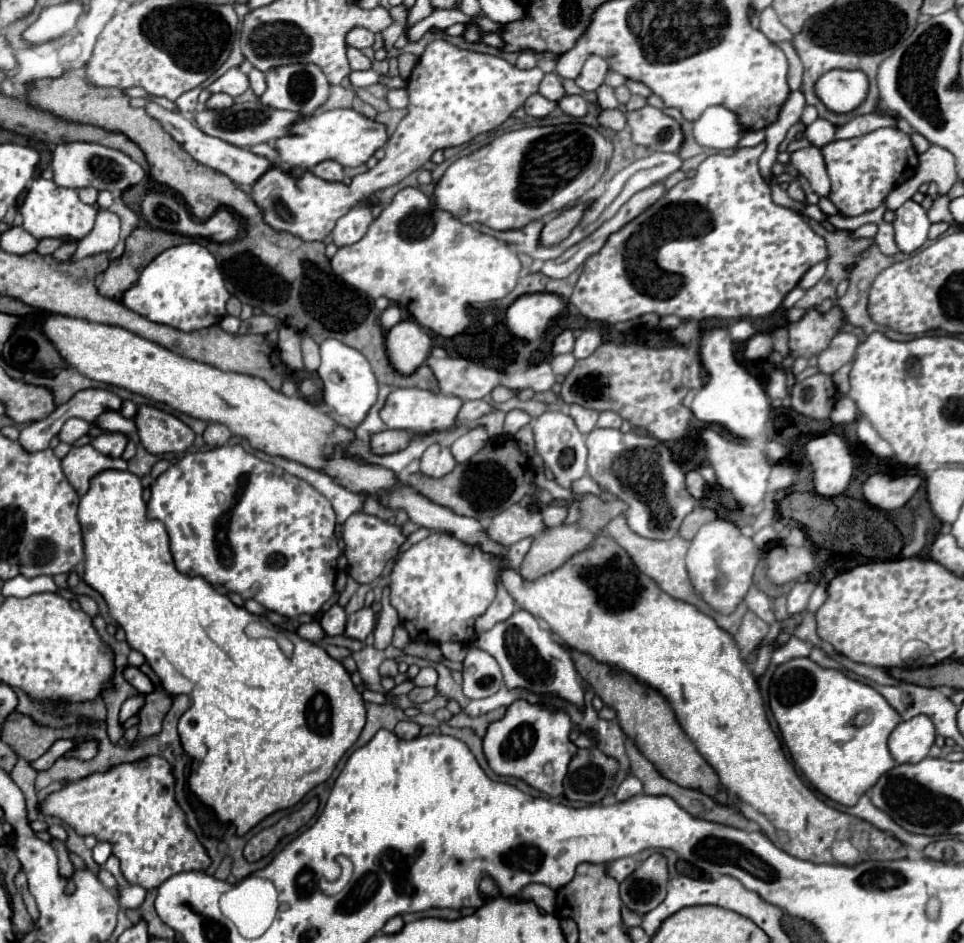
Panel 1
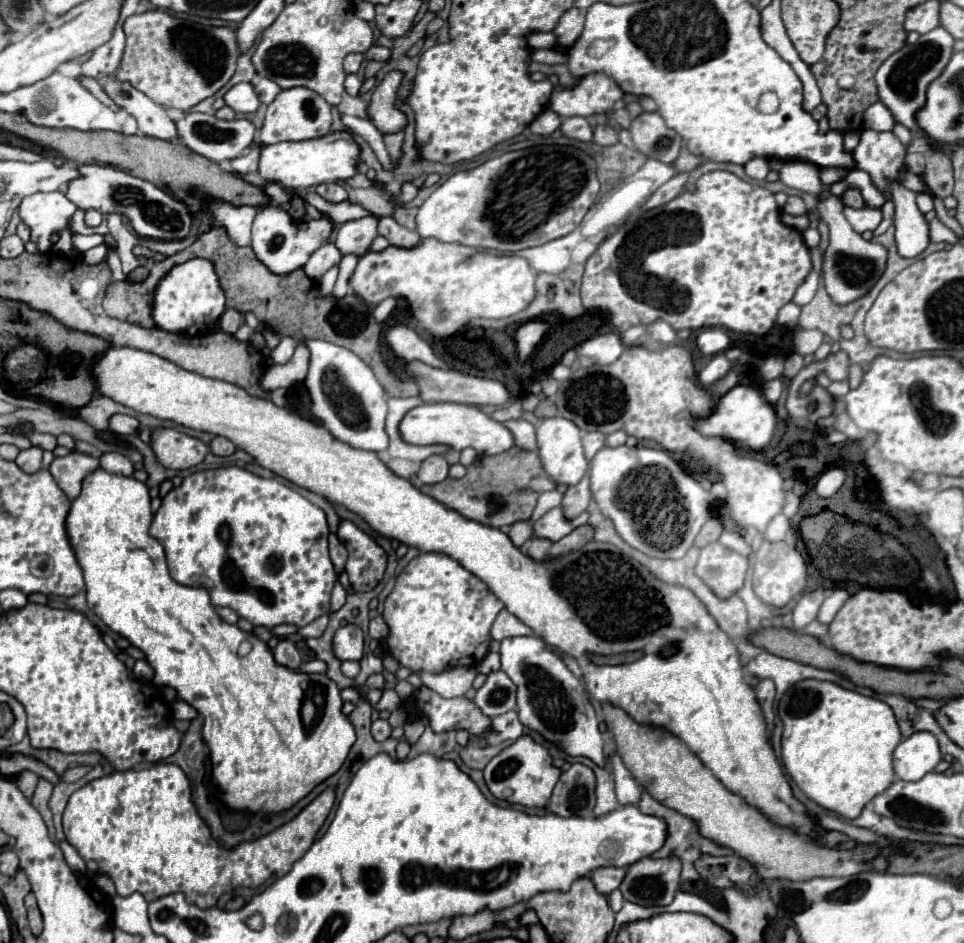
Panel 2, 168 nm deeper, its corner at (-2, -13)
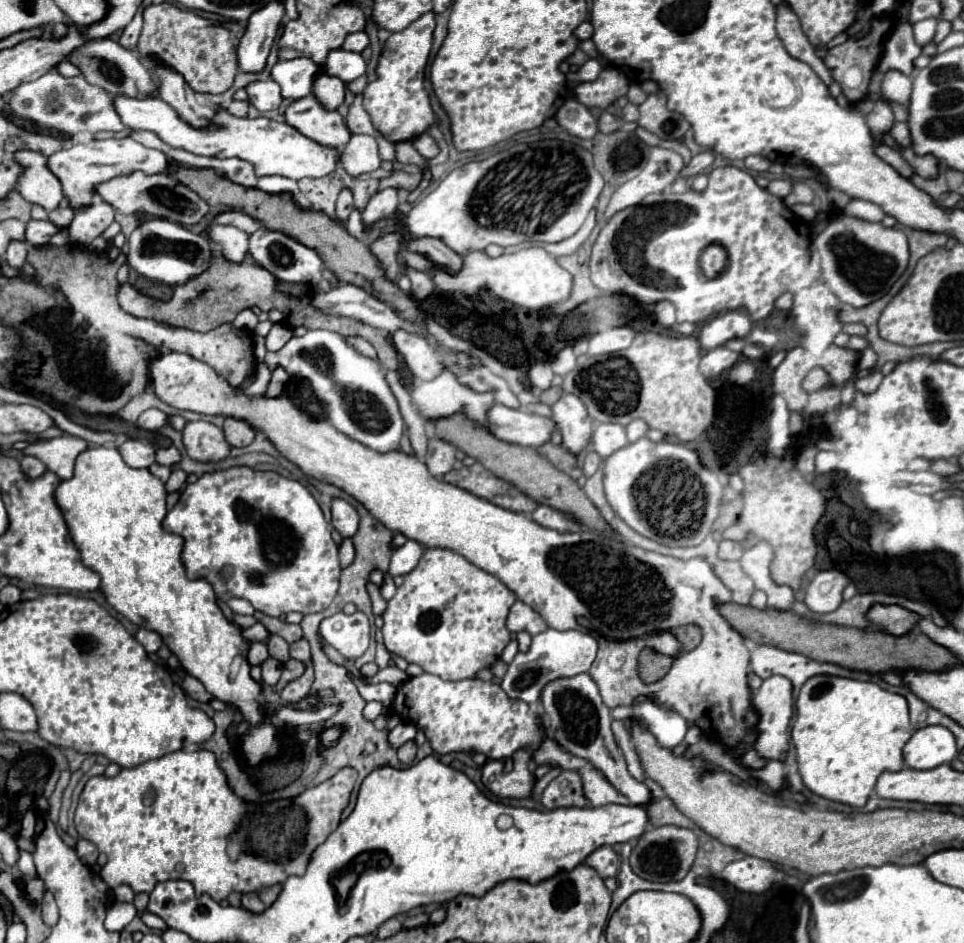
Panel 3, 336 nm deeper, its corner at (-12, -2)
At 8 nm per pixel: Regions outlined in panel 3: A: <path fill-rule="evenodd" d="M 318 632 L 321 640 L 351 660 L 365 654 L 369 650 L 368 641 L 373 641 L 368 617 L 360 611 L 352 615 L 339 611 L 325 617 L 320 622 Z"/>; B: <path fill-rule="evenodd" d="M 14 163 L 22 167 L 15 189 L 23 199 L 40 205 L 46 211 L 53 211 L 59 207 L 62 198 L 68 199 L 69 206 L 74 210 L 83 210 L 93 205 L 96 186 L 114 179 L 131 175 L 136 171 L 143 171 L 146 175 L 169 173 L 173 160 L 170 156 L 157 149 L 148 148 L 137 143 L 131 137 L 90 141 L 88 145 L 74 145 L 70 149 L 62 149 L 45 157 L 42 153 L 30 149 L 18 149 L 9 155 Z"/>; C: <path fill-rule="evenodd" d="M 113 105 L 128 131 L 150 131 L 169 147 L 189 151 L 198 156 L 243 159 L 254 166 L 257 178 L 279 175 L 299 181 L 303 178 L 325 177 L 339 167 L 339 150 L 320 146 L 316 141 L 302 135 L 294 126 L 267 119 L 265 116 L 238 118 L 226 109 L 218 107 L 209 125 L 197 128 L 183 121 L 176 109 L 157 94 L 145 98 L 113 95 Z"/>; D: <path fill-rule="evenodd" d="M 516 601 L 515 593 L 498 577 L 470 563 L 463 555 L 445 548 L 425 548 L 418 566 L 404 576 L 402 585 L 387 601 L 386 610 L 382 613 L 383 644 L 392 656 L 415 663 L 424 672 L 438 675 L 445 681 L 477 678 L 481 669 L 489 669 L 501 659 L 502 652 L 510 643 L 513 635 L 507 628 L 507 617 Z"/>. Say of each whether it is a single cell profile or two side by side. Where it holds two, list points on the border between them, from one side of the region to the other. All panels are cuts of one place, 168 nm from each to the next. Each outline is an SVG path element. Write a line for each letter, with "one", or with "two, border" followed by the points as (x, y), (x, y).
A: one
B: two, border (49, 157), (46, 162), (47, 167), (62, 185), (64, 197)
C: one
D: one

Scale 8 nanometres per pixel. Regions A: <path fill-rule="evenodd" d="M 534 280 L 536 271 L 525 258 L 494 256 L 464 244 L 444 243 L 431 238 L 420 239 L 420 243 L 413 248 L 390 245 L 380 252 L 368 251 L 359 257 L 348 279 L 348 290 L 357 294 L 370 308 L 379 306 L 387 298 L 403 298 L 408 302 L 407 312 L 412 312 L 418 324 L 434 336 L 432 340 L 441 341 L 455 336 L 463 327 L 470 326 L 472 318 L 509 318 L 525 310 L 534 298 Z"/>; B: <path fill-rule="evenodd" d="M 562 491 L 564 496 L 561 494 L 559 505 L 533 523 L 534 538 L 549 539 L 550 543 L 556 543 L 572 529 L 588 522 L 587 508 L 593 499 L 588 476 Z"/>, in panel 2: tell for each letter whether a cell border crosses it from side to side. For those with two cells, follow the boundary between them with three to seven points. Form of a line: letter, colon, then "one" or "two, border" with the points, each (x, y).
A: one
B: two, border (559, 504), (561, 512), (568, 519), (572, 519), (586, 511)

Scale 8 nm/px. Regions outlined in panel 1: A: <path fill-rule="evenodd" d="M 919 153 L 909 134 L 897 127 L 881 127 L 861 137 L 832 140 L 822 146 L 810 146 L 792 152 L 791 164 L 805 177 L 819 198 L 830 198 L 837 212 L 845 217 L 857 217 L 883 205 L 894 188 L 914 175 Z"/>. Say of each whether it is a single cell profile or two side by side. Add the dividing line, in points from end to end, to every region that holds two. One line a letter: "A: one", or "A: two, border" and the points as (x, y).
A: two, border (821, 148), (825, 171), (830, 181), (829, 197)

